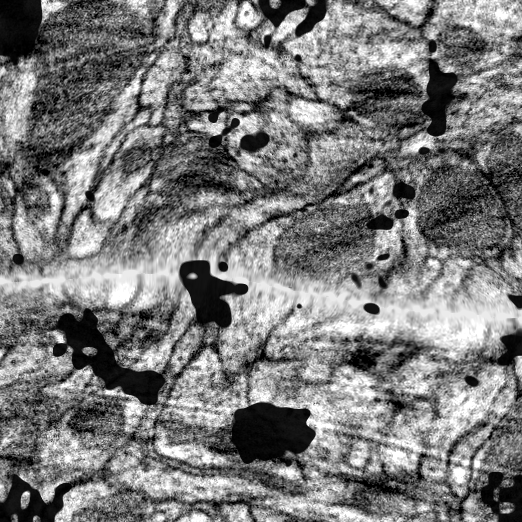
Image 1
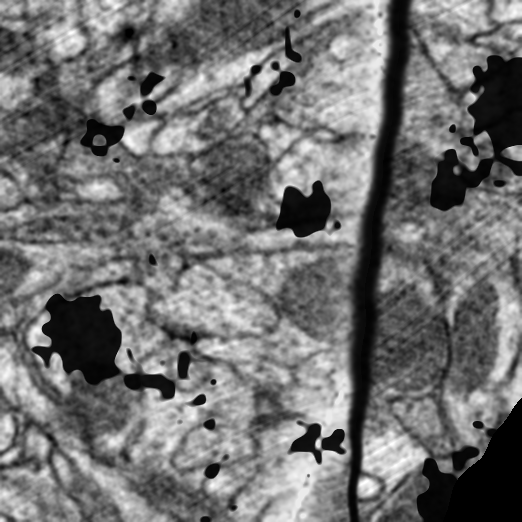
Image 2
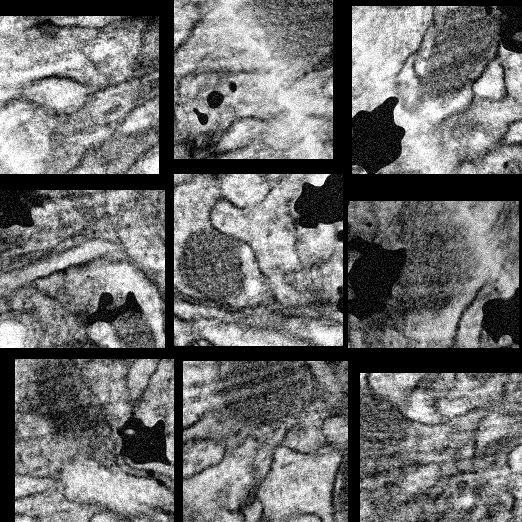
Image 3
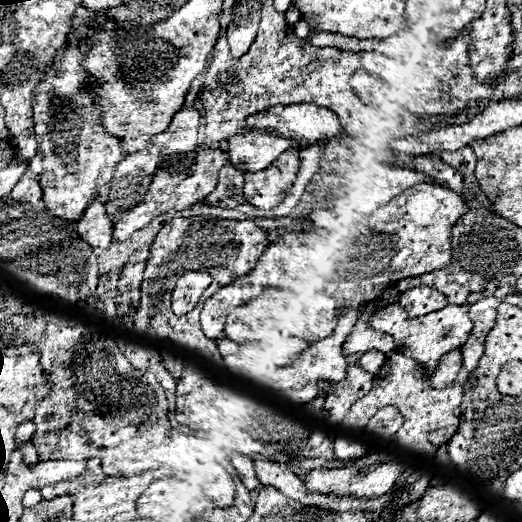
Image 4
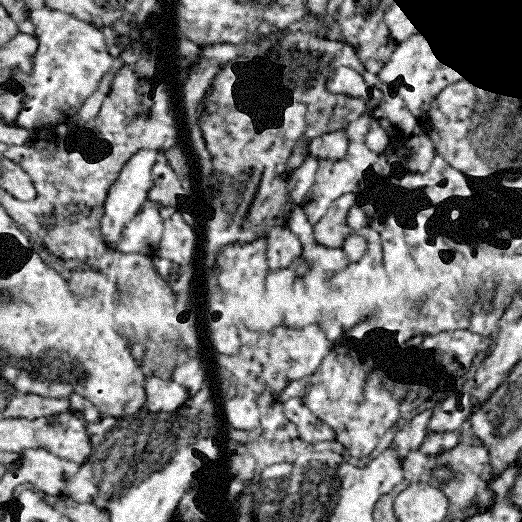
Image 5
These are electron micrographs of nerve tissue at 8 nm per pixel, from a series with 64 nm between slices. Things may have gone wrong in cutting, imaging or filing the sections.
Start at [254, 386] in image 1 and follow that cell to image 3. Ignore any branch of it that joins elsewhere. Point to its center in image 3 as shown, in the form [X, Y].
[264, 225]

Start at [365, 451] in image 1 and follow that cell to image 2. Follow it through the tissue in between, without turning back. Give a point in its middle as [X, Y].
[197, 453]

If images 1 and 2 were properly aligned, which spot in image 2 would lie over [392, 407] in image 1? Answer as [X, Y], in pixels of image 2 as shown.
[249, 442]

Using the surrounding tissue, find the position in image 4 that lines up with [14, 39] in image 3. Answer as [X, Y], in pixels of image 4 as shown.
[278, 65]

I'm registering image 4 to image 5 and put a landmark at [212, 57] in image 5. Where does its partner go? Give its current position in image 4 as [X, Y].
[468, 186]

